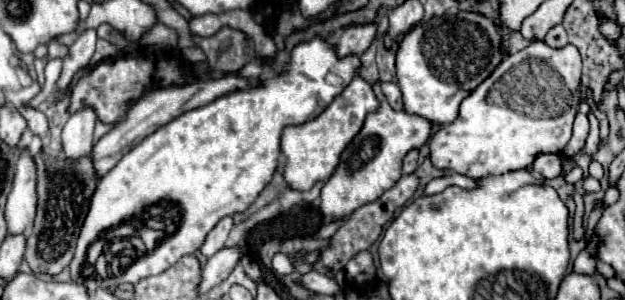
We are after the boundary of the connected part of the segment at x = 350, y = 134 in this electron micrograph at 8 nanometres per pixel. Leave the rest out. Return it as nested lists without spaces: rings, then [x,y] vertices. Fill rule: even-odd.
[[[360,75],[354,77],[354,81],[312,121],[296,127],[286,127],[280,137],[282,153],[286,155],[284,165],[284,181],[290,189],[296,191],[310,191],[314,183],[330,179],[330,175],[338,167],[338,159],[342,151],[348,147],[348,143],[358,135],[362,129],[362,123],[368,113],[374,113],[378,109],[378,99],[370,87]]]

